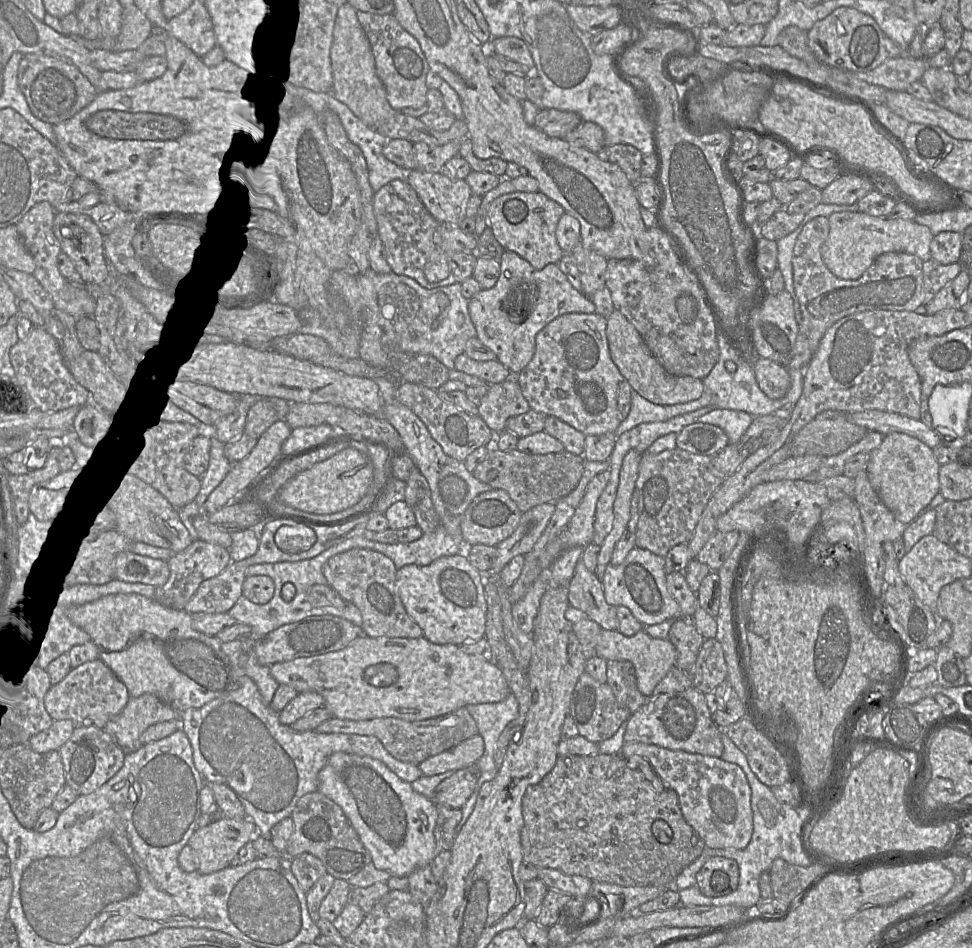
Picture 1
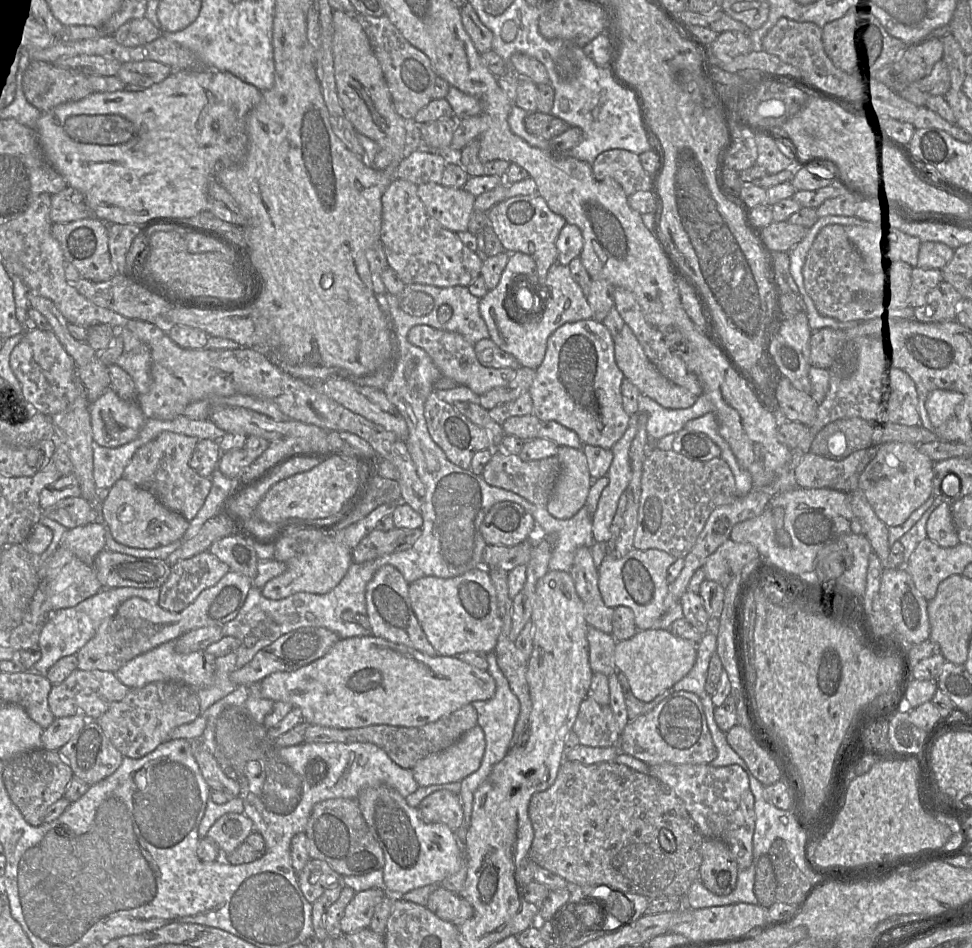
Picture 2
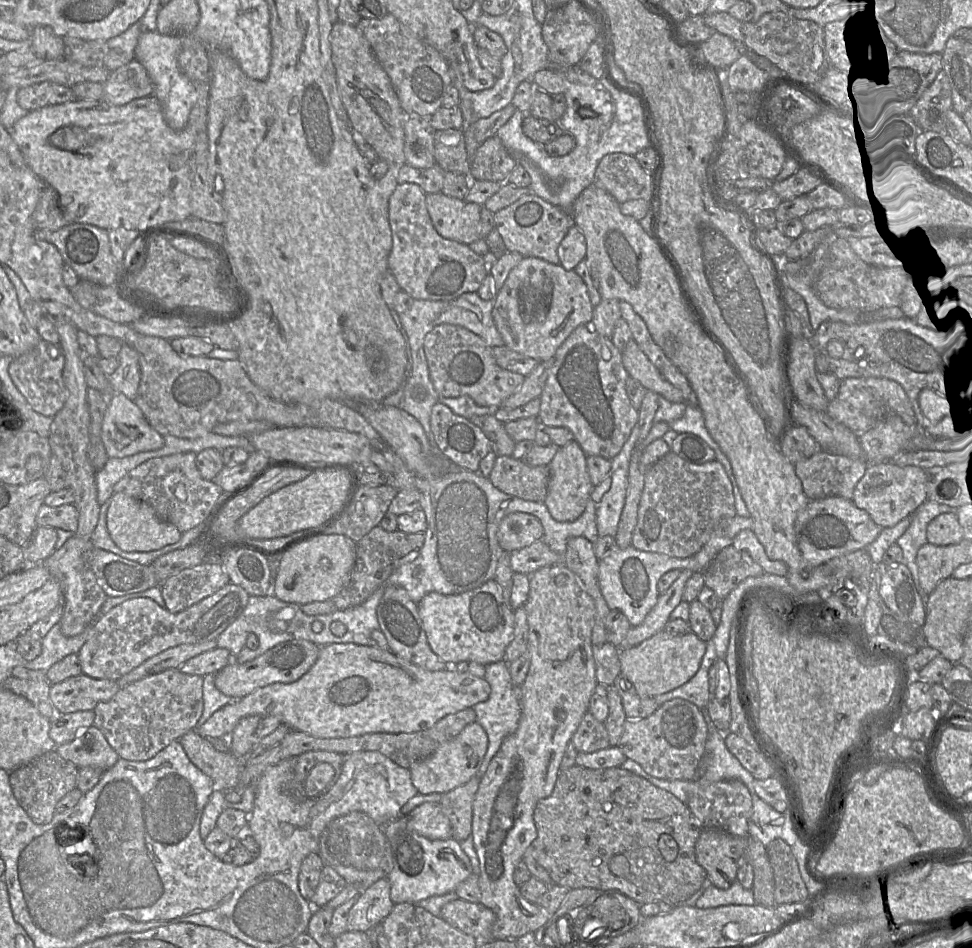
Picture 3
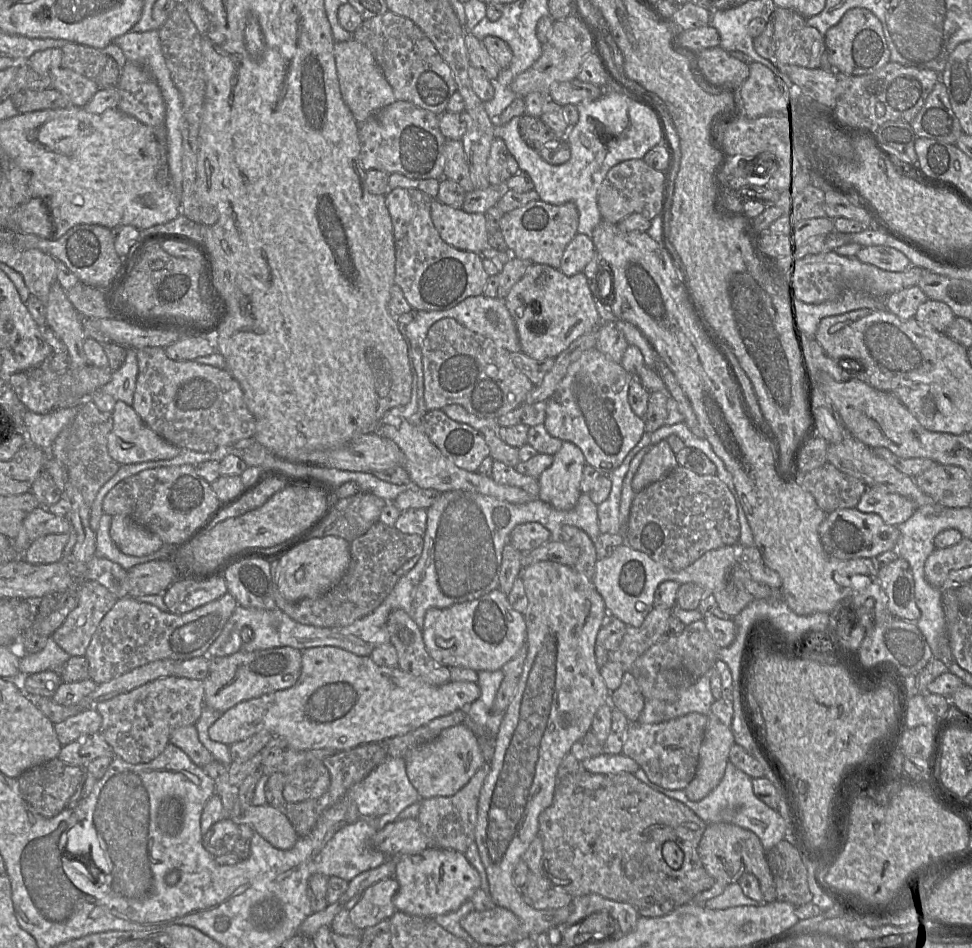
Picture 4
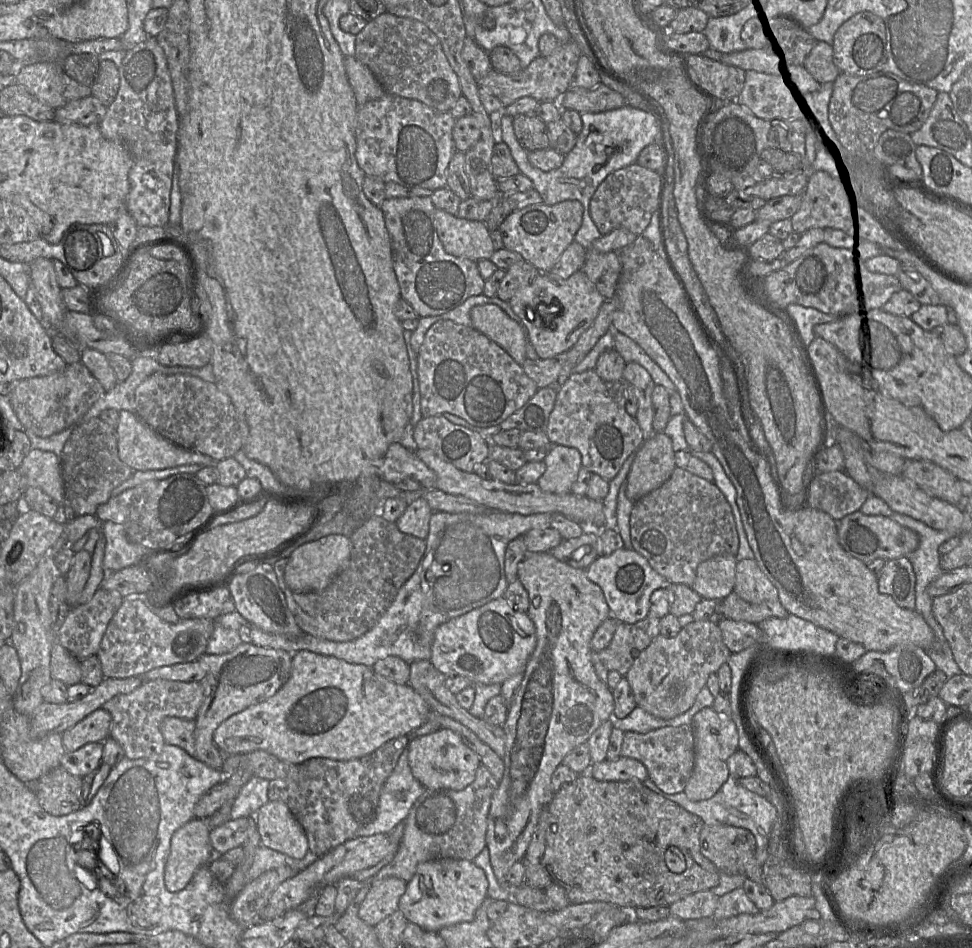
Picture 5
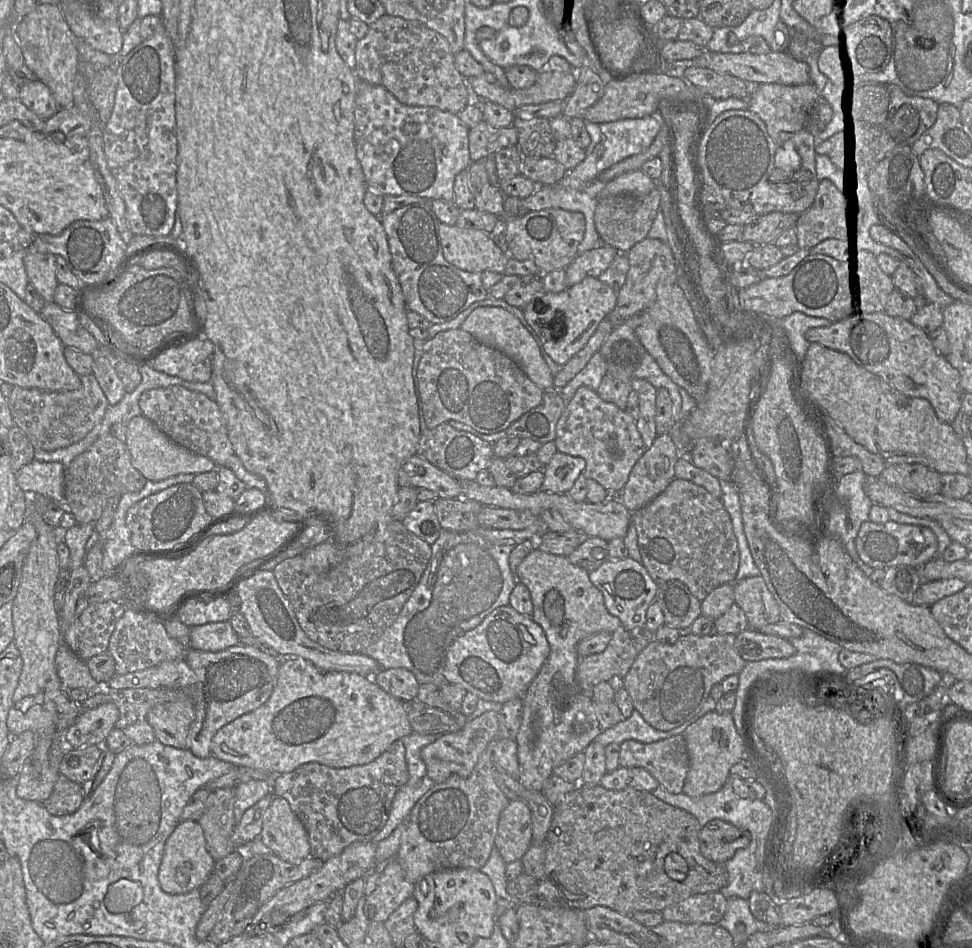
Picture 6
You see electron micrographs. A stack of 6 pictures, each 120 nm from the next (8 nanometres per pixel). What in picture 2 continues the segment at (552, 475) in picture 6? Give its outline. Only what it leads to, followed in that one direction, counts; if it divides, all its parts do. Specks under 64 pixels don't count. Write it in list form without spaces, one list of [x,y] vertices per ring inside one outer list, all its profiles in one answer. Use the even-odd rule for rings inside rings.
[[[558,446],[556,457],[561,472],[546,508],[556,519],[566,520],[585,505],[593,480],[582,449]]]

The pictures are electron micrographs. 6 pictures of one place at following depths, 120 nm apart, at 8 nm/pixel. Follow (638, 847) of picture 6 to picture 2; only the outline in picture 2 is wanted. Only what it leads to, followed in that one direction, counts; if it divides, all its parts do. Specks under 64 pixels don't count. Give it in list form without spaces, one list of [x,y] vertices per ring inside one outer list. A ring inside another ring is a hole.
[[[564,759],[554,783],[547,790],[532,795],[528,814],[533,826],[534,837],[527,859],[565,879],[572,887],[607,886],[616,891],[638,894],[654,900],[663,897],[682,897],[699,878],[702,863],[701,845],[704,836],[689,815],[682,800],[674,794],[670,787],[653,776],[635,771],[624,764],[616,762],[583,764]]]

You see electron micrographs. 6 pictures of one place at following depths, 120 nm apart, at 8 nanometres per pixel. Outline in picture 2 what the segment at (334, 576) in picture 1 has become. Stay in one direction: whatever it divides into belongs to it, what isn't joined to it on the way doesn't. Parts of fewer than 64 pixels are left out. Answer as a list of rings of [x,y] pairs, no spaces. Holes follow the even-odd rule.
[[[386,564],[378,569],[366,586],[366,616],[371,626],[371,635],[396,644],[418,650],[428,656],[437,656],[421,628],[408,596],[409,584],[392,565]]]

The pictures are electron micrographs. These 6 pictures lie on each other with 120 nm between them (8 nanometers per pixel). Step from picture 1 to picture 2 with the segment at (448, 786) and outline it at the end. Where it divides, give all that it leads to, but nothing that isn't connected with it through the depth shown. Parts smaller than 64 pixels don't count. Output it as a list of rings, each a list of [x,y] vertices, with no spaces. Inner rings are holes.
[[[448,790],[433,792],[421,801],[417,809],[424,822],[445,824],[453,832],[463,824],[460,798]]]

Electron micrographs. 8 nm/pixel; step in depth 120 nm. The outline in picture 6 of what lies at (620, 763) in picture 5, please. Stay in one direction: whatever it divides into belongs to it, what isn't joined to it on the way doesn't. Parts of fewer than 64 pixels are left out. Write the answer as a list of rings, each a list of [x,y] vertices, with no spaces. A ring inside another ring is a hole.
[[[621,766],[614,771],[607,772],[601,778],[599,784],[609,790],[641,788],[651,793],[660,785],[644,768]]]

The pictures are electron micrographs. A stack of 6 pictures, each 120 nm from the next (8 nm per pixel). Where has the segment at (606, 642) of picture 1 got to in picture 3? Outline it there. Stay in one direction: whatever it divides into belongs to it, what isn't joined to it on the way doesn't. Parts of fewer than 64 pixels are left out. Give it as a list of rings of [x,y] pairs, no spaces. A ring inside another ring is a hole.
[[[662,630],[636,646],[628,649],[619,649],[621,673],[633,683],[640,694],[655,697],[672,691],[688,682],[699,670],[705,651],[706,642],[698,638],[693,632],[678,635],[669,634]]]

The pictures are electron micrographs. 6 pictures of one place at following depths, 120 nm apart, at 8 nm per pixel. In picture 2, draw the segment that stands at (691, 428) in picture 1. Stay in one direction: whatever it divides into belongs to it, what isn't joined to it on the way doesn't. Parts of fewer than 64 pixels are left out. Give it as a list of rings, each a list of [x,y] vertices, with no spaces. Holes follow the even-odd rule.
[[[685,428],[675,433],[672,450],[694,461],[721,456],[719,447],[706,434]]]

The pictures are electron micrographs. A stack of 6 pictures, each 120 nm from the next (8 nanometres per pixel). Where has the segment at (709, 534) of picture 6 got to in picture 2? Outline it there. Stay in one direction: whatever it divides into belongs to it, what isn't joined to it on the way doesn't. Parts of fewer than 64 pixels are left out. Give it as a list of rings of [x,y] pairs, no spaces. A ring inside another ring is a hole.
[[[653,448],[643,462],[641,495],[633,547],[658,549],[684,558],[717,507],[738,498],[734,476],[721,458],[694,461],[671,450]]]

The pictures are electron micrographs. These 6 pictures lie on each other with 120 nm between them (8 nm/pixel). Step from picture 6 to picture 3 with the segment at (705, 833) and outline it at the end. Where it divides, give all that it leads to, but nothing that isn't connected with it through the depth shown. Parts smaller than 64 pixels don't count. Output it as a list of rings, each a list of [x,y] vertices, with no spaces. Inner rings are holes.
[[[704,828],[695,845],[697,863],[707,873],[707,883],[718,889],[726,890],[737,879],[738,860],[745,857],[753,867],[754,879],[752,893],[755,905],[776,907],[774,898],[774,875],[766,847],[755,837],[737,836],[722,829]]]

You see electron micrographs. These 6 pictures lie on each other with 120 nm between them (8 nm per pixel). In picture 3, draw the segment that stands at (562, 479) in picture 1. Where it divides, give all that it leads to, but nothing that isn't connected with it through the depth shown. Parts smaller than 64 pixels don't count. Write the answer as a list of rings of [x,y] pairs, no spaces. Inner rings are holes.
[[[498,456],[488,477],[500,491],[532,502],[544,502],[549,482],[548,466],[529,466],[512,456]]]

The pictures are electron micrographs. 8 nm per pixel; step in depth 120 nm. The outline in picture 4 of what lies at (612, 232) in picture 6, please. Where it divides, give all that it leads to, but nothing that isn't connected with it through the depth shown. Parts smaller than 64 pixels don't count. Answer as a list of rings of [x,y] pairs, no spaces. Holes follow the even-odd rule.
[[[643,159],[622,161],[613,166],[603,178],[597,200],[602,220],[618,224],[627,216],[639,213],[651,221],[663,213],[666,177],[662,171],[650,167]]]

